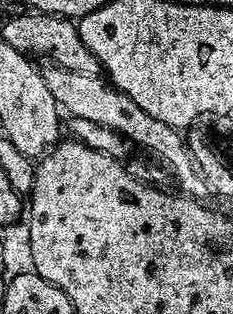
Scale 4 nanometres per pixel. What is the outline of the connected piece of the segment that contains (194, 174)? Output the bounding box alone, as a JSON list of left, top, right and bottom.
[41,64,208,199]

